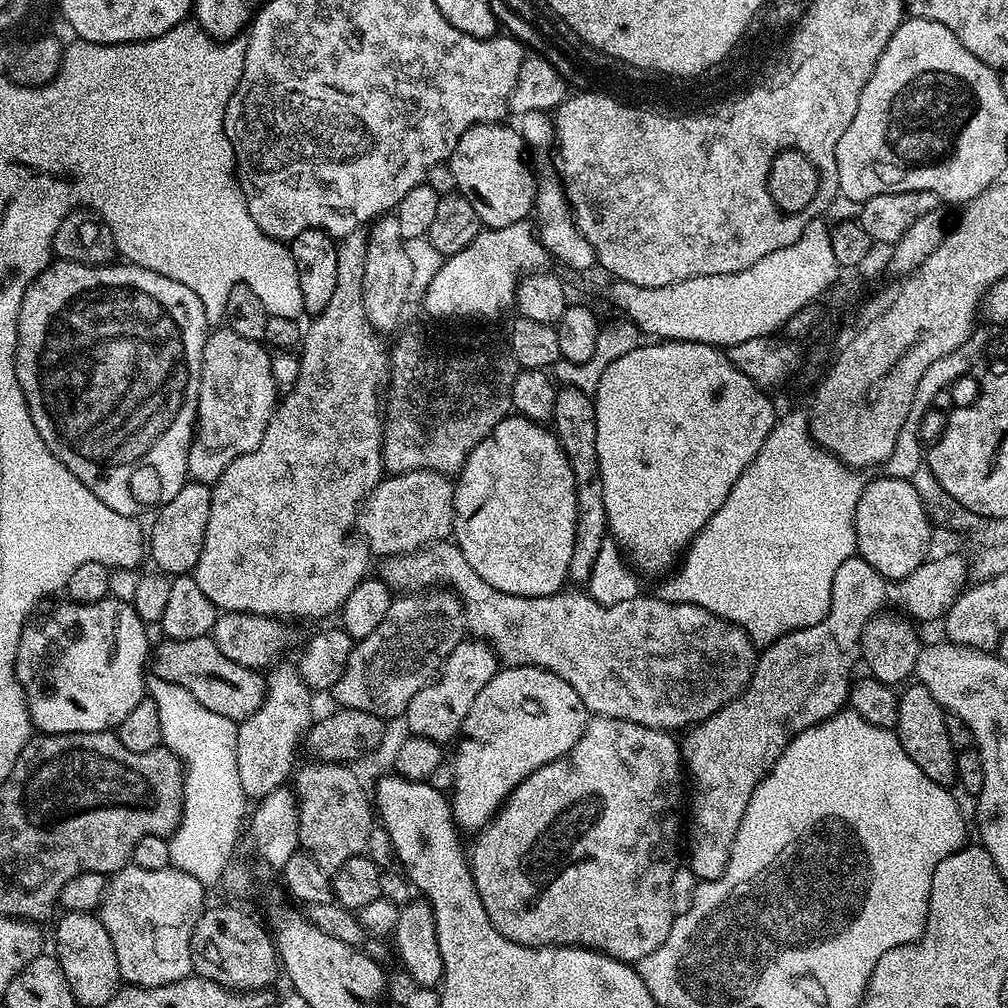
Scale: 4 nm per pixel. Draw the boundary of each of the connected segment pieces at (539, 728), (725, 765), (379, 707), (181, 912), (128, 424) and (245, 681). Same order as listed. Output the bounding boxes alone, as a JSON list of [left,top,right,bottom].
[[450,668,590,829],[680,554,970,881],[330,590,465,718],[98,866,206,988],[16,260,210,517],[150,635,266,722]]

